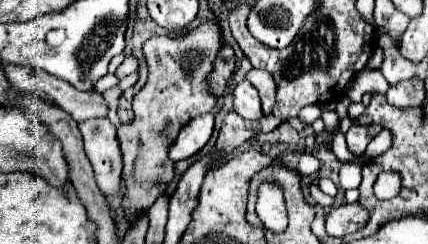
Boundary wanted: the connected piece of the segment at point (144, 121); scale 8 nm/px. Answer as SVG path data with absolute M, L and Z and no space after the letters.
M219 18L201 22L185 36L155 36L143 44L143 54L149 64L149 80L133 98L133 124L117 128L117 138L123 154L123 212L127 224L133 226L137 218L147 212L153 202L167 192L175 166L167 156L169 146L175 142L179 130L195 116L211 112L217 104L217 96L207 84L207 76L213 72L213 62L223 46L223 34Z

